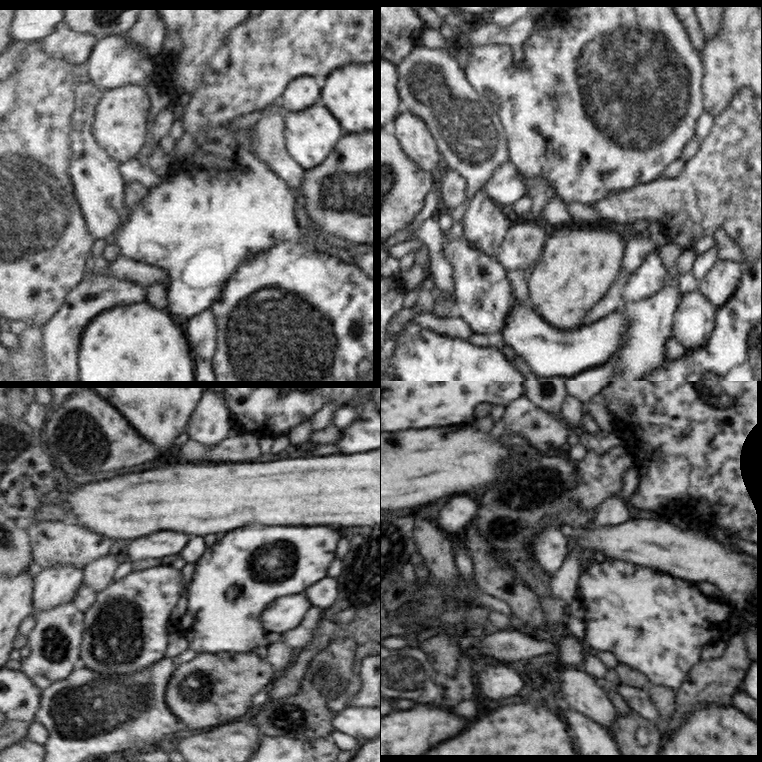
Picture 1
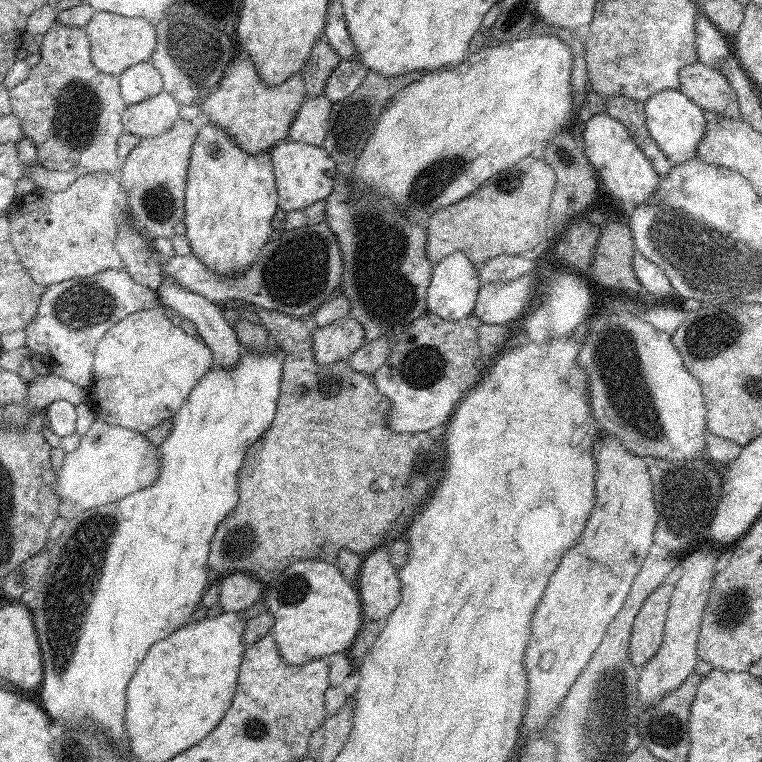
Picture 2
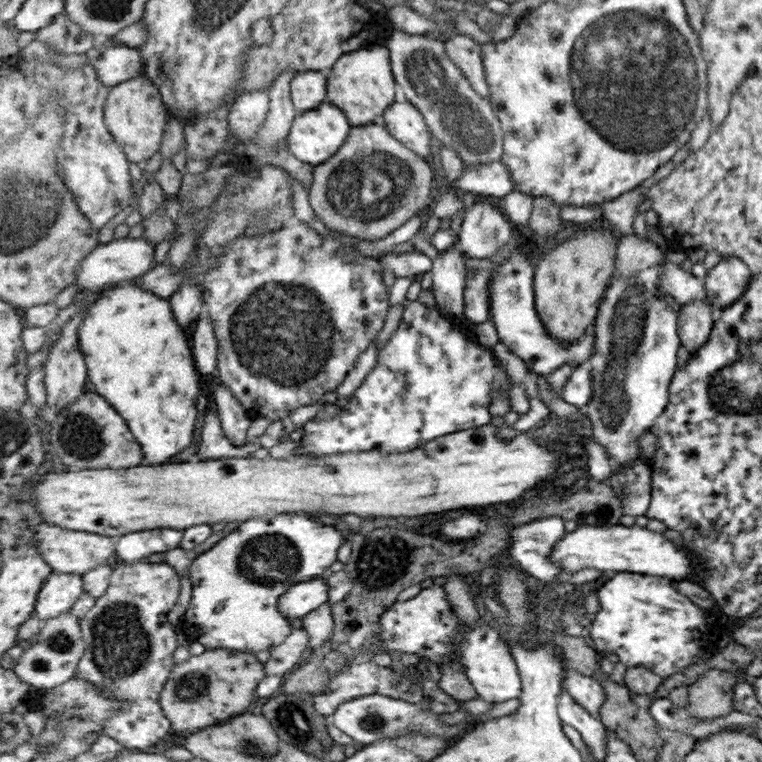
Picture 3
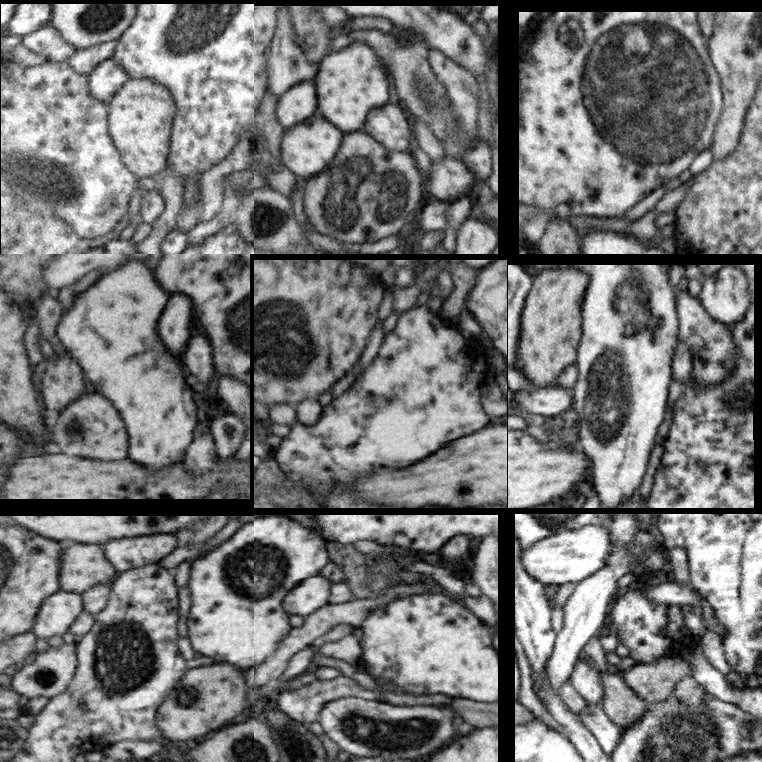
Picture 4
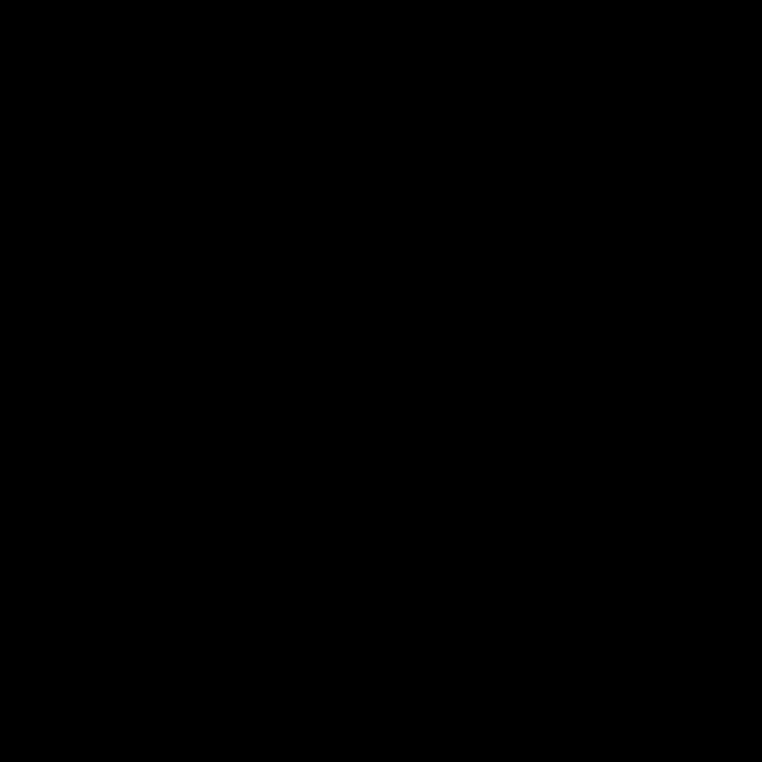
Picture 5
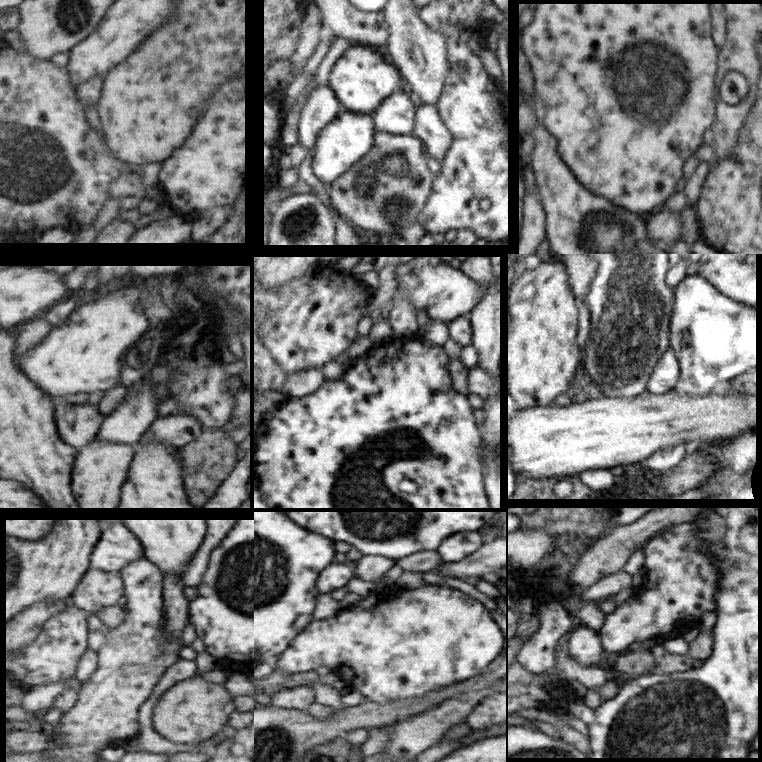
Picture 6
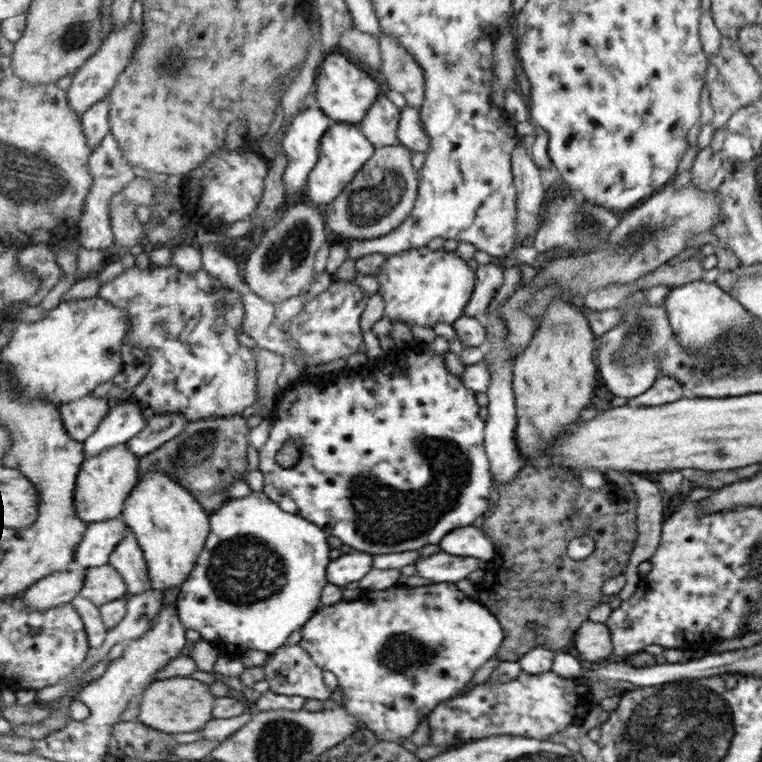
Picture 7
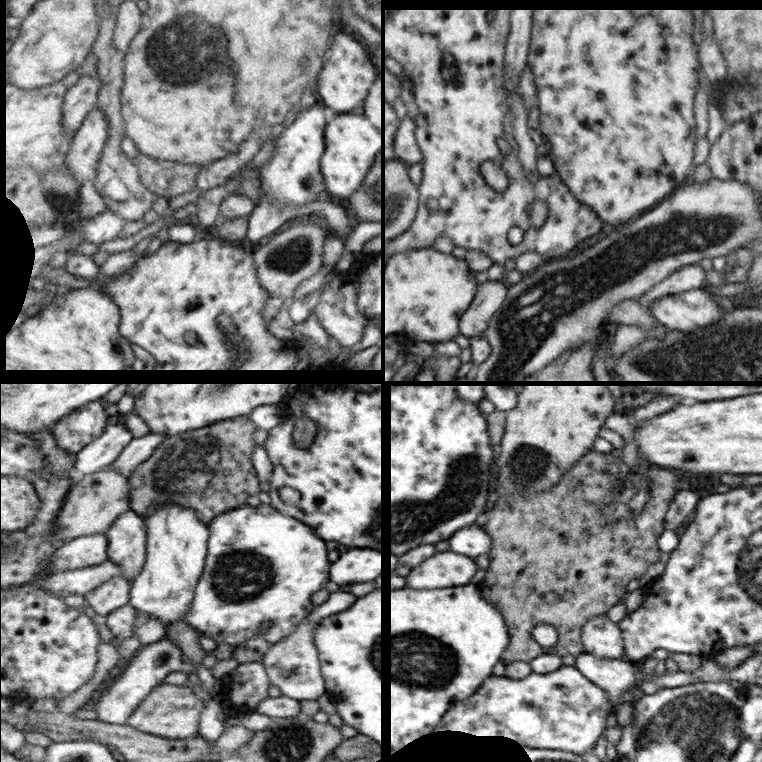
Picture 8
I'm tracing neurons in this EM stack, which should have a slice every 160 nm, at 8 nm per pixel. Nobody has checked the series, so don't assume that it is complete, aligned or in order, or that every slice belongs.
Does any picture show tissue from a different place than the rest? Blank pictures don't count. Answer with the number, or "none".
2

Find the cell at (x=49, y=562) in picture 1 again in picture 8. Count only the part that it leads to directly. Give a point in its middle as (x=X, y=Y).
(x=115, y=594)

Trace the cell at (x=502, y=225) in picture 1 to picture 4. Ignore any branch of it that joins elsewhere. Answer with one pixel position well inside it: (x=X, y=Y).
(x=475, y=242)

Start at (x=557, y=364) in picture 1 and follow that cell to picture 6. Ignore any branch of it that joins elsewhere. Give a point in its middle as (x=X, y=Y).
(x=446, y=293)

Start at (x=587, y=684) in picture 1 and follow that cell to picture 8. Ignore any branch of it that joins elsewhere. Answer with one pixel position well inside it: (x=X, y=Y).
(x=602, y=637)

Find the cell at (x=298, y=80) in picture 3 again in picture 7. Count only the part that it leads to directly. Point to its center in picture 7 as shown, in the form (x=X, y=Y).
(x=301, y=145)

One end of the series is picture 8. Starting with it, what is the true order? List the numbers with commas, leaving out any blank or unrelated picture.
8, 7, 6, 4, 3, 1

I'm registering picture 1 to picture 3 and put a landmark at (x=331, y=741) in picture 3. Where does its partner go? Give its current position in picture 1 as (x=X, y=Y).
(x=329, y=747)

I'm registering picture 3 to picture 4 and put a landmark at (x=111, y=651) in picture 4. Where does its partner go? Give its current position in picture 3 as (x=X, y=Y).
(x=112, y=644)

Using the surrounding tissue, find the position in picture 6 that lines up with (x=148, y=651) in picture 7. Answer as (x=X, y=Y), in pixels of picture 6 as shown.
(x=153, y=662)

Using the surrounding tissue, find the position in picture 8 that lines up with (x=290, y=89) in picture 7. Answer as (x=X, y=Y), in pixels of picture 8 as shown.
(x=296, y=77)

